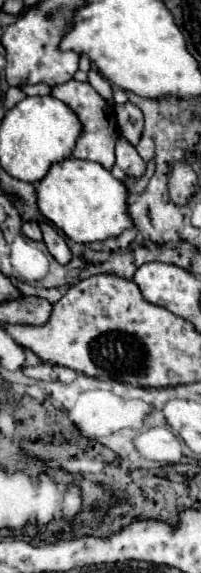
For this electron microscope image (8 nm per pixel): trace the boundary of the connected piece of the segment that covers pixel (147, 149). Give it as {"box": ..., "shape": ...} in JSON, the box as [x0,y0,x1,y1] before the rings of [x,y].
{"box":[136,136,154,162],"shape":[[[142,136],[142,140],[138,142],[136,150],[138,150],[138,154],[140,154],[146,162],[152,160],[152,158],[154,158],[154,140],[148,138],[148,136]]]}

